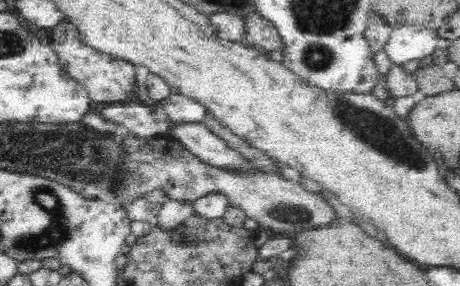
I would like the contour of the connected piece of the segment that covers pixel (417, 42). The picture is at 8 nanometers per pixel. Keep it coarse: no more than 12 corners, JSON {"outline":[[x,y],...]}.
{"outline":[[393,28],[384,51],[399,66],[432,55],[436,31]]}

